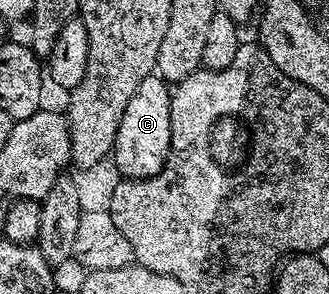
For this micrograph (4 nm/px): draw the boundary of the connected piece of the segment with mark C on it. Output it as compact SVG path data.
M148 75L131 93L127 109L123 109L123 121L119 121L119 133L113 142L111 163L117 166L118 176L126 179L150 179L163 169L171 145L170 84L160 75Z

